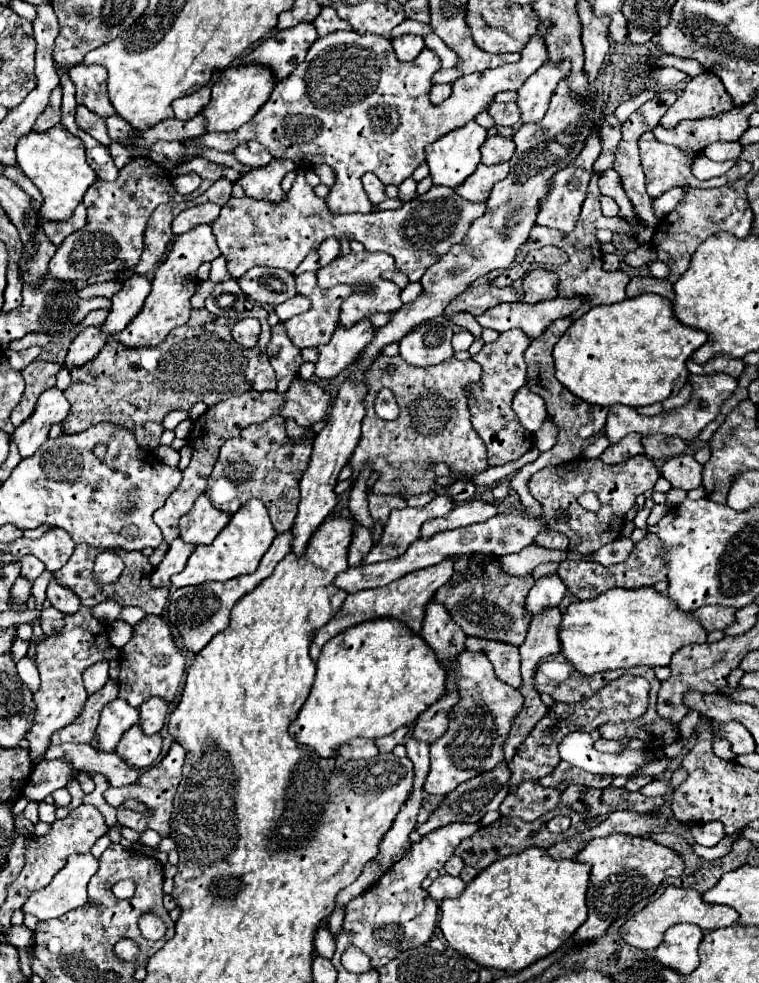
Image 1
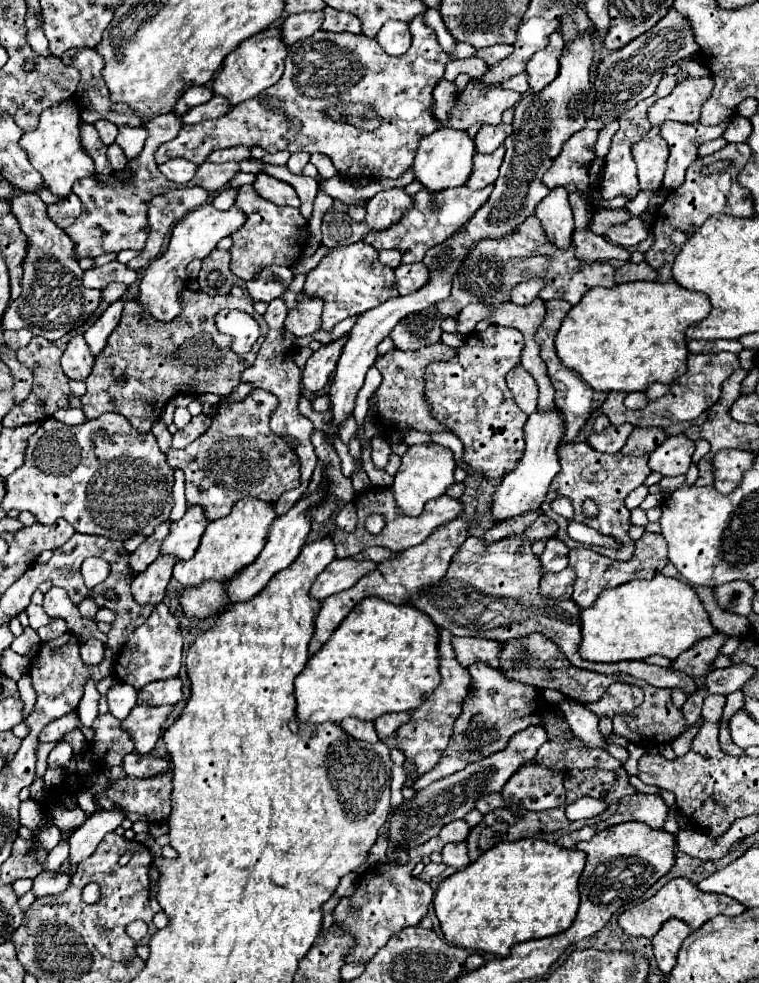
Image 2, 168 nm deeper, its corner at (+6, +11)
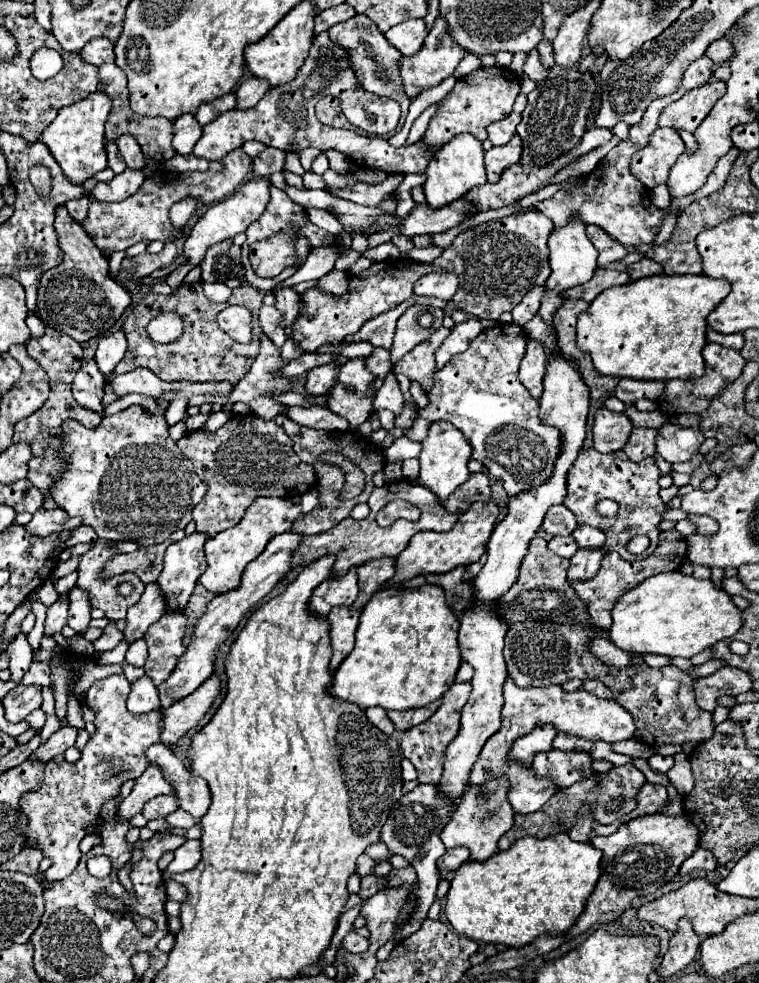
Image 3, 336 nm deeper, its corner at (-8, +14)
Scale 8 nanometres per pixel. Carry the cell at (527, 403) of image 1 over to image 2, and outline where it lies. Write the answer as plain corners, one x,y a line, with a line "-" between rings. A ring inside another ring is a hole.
522,366
512,368
506,374
506,382
508,382
508,388
514,394
514,400
520,406
520,410
526,414
532,414
538,408
538,384
530,376
530,372
526,372

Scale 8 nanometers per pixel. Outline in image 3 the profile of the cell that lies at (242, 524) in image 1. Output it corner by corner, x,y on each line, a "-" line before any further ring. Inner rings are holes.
314,487
308,493
304,493
304,503
292,503
290,499
270,499
270,497
258,497
244,513
244,517
240,519
238,525
234,525
232,529
220,531
218,535
210,537
204,545
206,551
206,571
200,575
198,583
202,583
210,593
226,593
230,589
236,589
240,585
240,575
244,571
244,567
256,559
262,551
264,545
270,541
270,537
274,537
276,533
288,531
292,527
292,523
300,517
310,513
320,499
320,491

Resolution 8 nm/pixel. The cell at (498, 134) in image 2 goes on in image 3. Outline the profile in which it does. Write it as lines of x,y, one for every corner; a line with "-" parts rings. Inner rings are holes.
510,113
502,121
488,125
488,139
492,141
492,145
506,145
516,135
516,127
520,121
522,117
518,113

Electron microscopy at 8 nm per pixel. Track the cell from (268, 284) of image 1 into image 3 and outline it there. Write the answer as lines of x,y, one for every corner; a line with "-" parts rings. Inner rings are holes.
278,287
278,289
274,289
274,295
276,295
276,309
280,309
286,315
284,327
292,325
296,313
298,313
300,295
294,291
294,287

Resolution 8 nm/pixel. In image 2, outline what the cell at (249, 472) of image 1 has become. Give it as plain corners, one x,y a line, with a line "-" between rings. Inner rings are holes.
254,390
242,402
222,404
212,426
190,446
166,452
168,464
184,472
188,506
202,506
206,520
228,516
234,502
244,496
274,504
286,490
298,488
300,460
268,426
276,404
270,392

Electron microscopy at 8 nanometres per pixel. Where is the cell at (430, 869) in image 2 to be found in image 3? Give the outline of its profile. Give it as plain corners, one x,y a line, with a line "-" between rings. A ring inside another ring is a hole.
454,847
454,849
448,849
448,851
444,853
444,857
440,857
440,861
436,861
436,865
438,865
438,871
450,871
450,873
454,873
454,871
458,871
460,865
466,863
468,859
470,859
468,849
464,849
464,847

